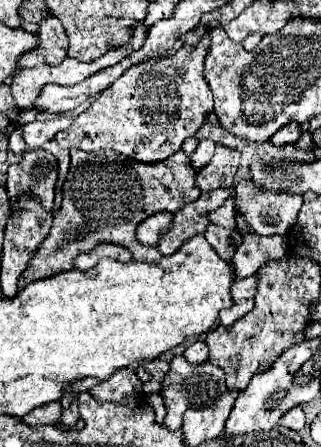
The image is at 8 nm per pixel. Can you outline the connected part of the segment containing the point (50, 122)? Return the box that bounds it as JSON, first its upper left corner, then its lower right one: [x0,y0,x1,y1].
[22,113,74,149]

